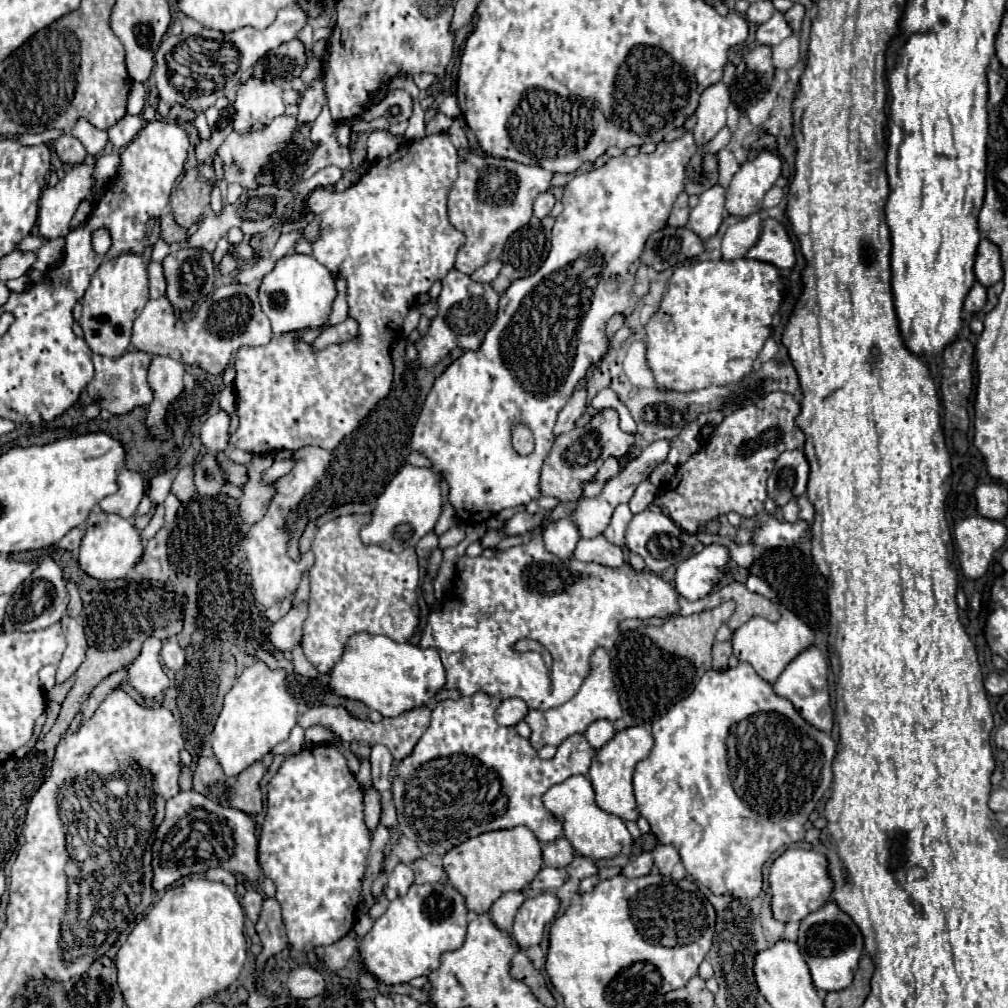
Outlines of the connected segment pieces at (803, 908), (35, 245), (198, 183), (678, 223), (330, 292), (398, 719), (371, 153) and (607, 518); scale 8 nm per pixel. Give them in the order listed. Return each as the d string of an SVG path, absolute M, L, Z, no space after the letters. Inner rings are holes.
M789 848L785 850L769 870L769 890L771 890L771 910L779 922L801 922L813 910L825 906L831 900L833 880L829 878L829 860L825 854L815 850Z
M35 232L35 234L29 234L29 236L19 244L19 248L21 248L21 250L39 250L43 244L45 244L45 238L37 238L37 232Z
M199 164L185 172L175 194L171 194L171 210L179 226L191 228L203 218L203 212L209 208L211 192L217 184L217 176L211 164Z
M683 192L675 200L675 206L673 206L671 216L669 216L669 226L681 228L681 226L687 226L687 222L689 222L689 204L687 204L687 194Z
M291 254L281 258L273 272L269 272L259 286L259 300L263 312L271 320L273 334L303 332L309 328L327 328L333 300L337 298L337 286L333 274L319 264L313 256Z
M317 706L317 708L309 708L307 712L303 712L299 716L299 724L303 728L311 728L311 726L325 726L329 728L333 734L339 736L341 742L351 742L351 740L359 740L359 742L365 742L367 746L375 746L375 744L383 744L389 748L389 752L393 754L393 762L401 762L403 758L407 758L415 744L419 742L419 738L423 736L423 732L427 730L429 726L429 716L431 716L431 710L429 708L415 708L415 710L409 710L401 716L395 716L395 718L383 718L381 722L371 722L371 720L359 720L355 716L351 716L343 706Z
M371 132L367 140L367 160L375 162L377 158L385 158L399 150L405 144L403 136L393 136L389 132Z
M657 440L653 444L649 444L635 460L631 460L615 478L611 478L605 486L603 486L603 492L597 496L597 498L581 498L579 504L577 504L577 510L575 510L575 524L581 532L583 538L595 538L597 534L603 534L605 528L609 526L611 522L611 516L613 516L613 510L625 502L629 504L631 496L635 494L635 488L639 486L639 482L647 480L647 476L651 474L651 470L655 470L661 462L667 460L667 454L669 454L669 442L667 440Z

